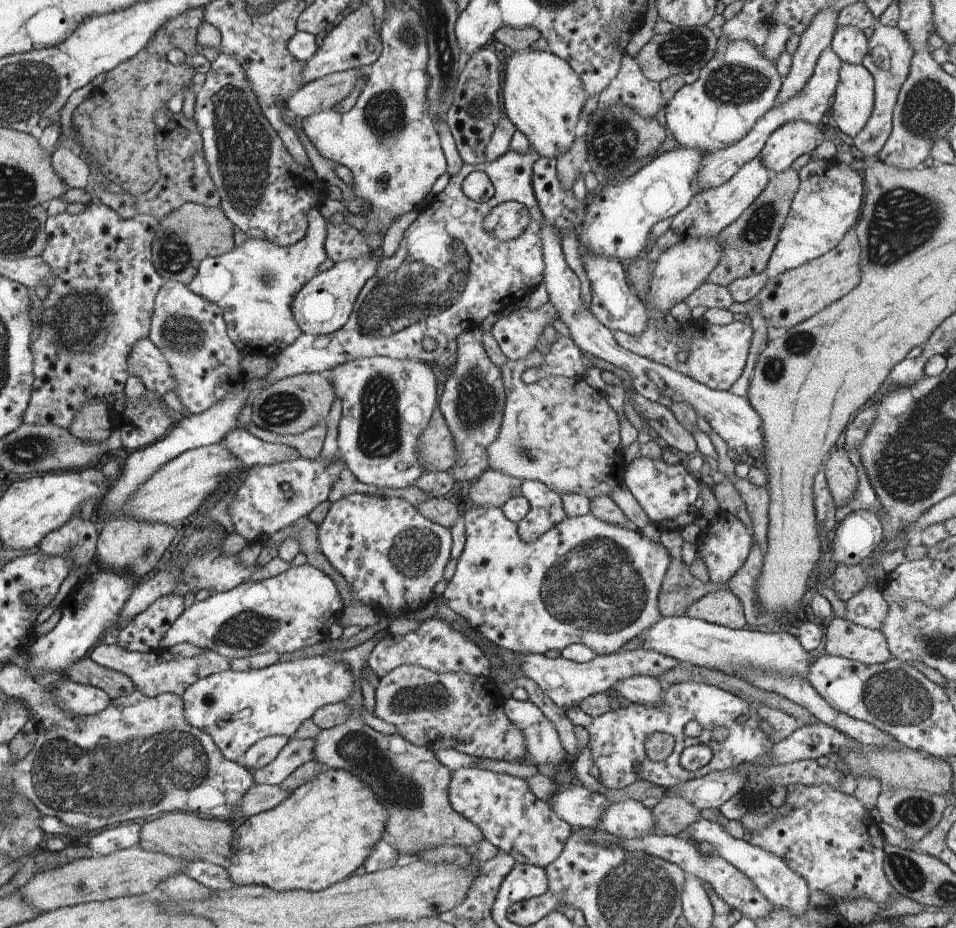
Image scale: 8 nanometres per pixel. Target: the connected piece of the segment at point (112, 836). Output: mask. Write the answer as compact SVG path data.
M130 823L126 826L116 826L106 828L90 838L87 845L93 850L94 854L109 855L120 849L136 847L139 844L139 834L142 823Z

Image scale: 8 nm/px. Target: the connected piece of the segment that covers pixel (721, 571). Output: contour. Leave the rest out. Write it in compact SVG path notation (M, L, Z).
M720 512L718 522L709 526L697 542L710 582L726 584L746 560L753 540L750 530L739 519Z

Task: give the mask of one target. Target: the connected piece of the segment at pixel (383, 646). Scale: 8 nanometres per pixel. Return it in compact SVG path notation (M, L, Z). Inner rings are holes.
M436 616L420 622L416 630L404 636L388 634L373 648L367 664L379 680L404 664L418 665L437 673L470 673L486 678L490 674L488 658L476 643Z

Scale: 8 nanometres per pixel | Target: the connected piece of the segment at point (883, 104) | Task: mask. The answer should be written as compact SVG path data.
M878 23L874 33L868 39L868 52L861 62L872 74L875 82L875 101L869 121L853 138L853 150L861 157L877 155L881 150L891 130L893 129L893 110L897 104L897 96L902 83L908 78L914 49L906 40L906 35L896 26L889 27Z

